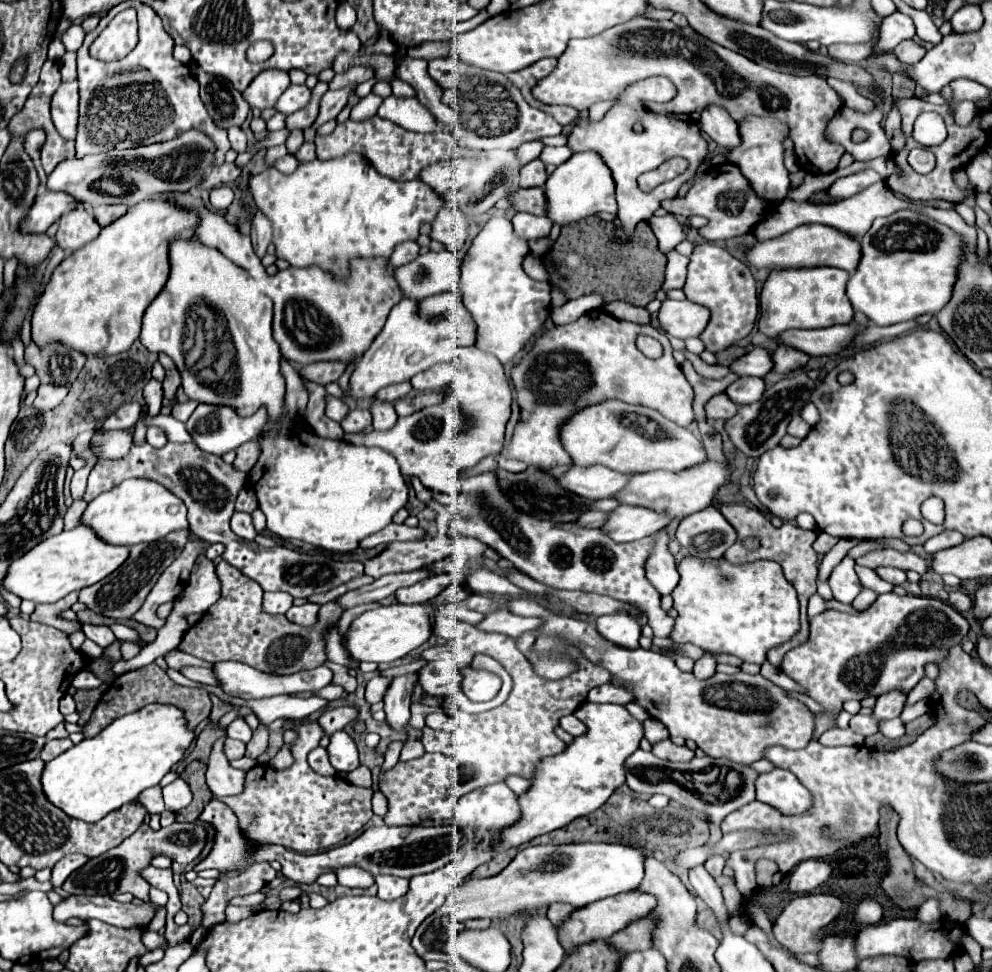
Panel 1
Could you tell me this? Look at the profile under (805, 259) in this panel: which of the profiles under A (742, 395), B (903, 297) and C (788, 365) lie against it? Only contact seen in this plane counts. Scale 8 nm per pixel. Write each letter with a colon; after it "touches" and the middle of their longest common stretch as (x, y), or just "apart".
A: apart
B: touches (860, 257)
C: apart

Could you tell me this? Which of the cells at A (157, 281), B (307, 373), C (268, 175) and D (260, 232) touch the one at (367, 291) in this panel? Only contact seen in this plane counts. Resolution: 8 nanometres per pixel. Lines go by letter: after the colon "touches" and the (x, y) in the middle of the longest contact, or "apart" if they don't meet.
A: touches (191, 209)
B: touches (326, 361)
C: touches (348, 269)
D: touches (253, 248)

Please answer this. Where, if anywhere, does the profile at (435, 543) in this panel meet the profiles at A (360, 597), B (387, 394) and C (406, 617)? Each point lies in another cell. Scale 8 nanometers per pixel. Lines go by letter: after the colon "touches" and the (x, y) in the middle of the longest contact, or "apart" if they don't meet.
A: touches (396, 572)
B: apart
C: apart

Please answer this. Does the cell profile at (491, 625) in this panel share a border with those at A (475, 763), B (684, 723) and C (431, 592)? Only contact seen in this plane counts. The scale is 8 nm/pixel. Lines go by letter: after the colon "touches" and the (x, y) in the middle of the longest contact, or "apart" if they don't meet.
A: touches (492, 631)
B: touches (541, 618)
C: apart

